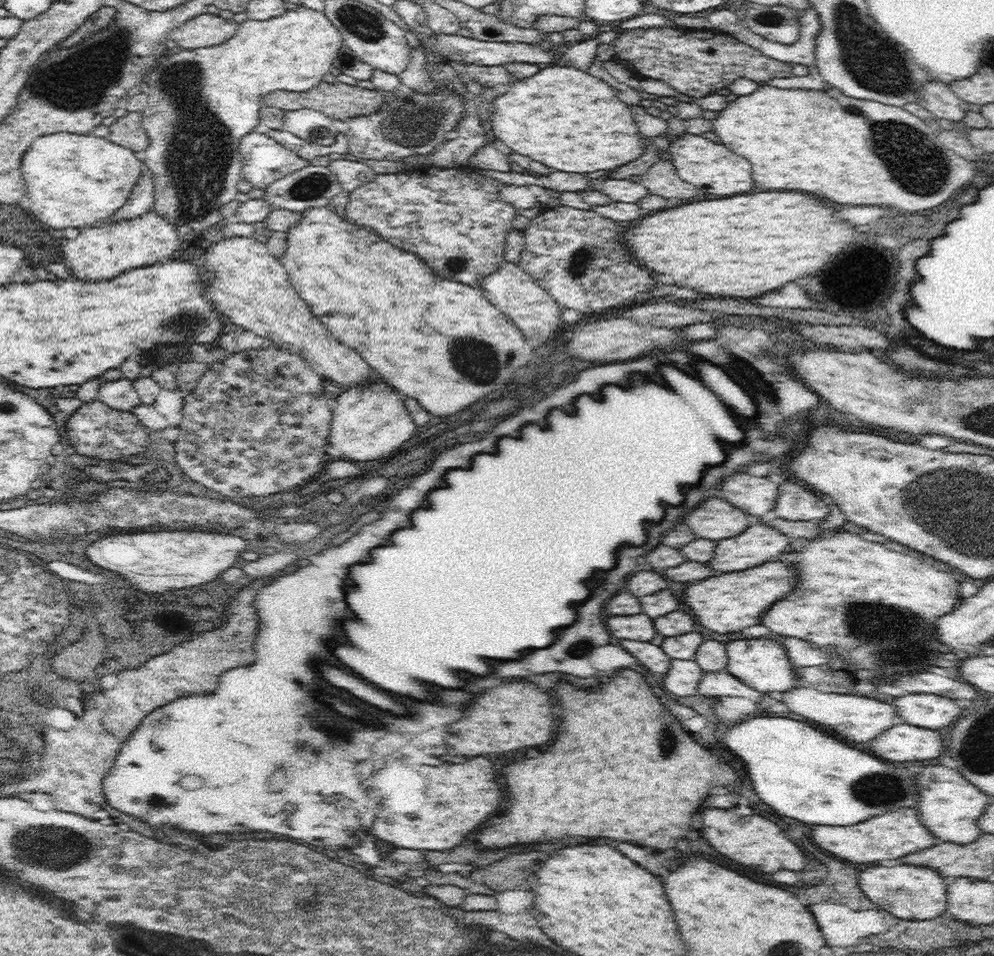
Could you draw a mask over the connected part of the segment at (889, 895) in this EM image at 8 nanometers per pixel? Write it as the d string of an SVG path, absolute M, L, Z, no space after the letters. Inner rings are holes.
M898 864L884 867L871 865L860 871L858 877L860 890L871 900L878 910L885 910L902 920L930 920L944 915L947 901L948 880L938 875L933 868Z

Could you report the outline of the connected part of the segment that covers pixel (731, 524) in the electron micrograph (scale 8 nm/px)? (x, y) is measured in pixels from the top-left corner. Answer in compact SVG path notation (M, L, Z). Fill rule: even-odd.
M710 498L706 500L706 506L700 504L696 510L692 510L686 516L686 524L700 538L722 540L722 538L732 537L726 534L738 534L746 528L746 522L752 521L746 520L745 512L732 506L720 498ZM704 528L706 528L706 534L704 534Z

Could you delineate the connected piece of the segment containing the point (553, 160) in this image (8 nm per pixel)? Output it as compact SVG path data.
M560 63L541 66L539 70L532 78L513 80L514 84L510 86L510 90L503 88L500 96L494 98L489 122L498 141L510 146L514 152L530 156L532 160L538 160L554 170L578 174L614 170L646 152L643 136L632 116L632 108L624 104L606 82L594 78L588 72Z

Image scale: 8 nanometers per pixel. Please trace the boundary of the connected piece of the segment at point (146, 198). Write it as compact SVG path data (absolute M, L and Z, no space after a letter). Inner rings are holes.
M148 167L143 168L142 176L138 180L138 184L134 186L132 194L128 197L126 204L120 207L111 217L106 219L107 222L114 222L114 220L132 220L142 216L144 212L153 210L153 180L151 172Z

